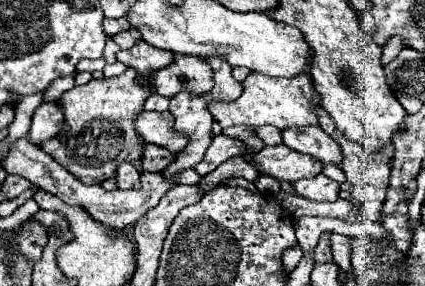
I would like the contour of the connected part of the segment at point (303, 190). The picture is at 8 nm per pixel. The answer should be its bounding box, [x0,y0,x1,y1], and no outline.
[293,174,339,202]

